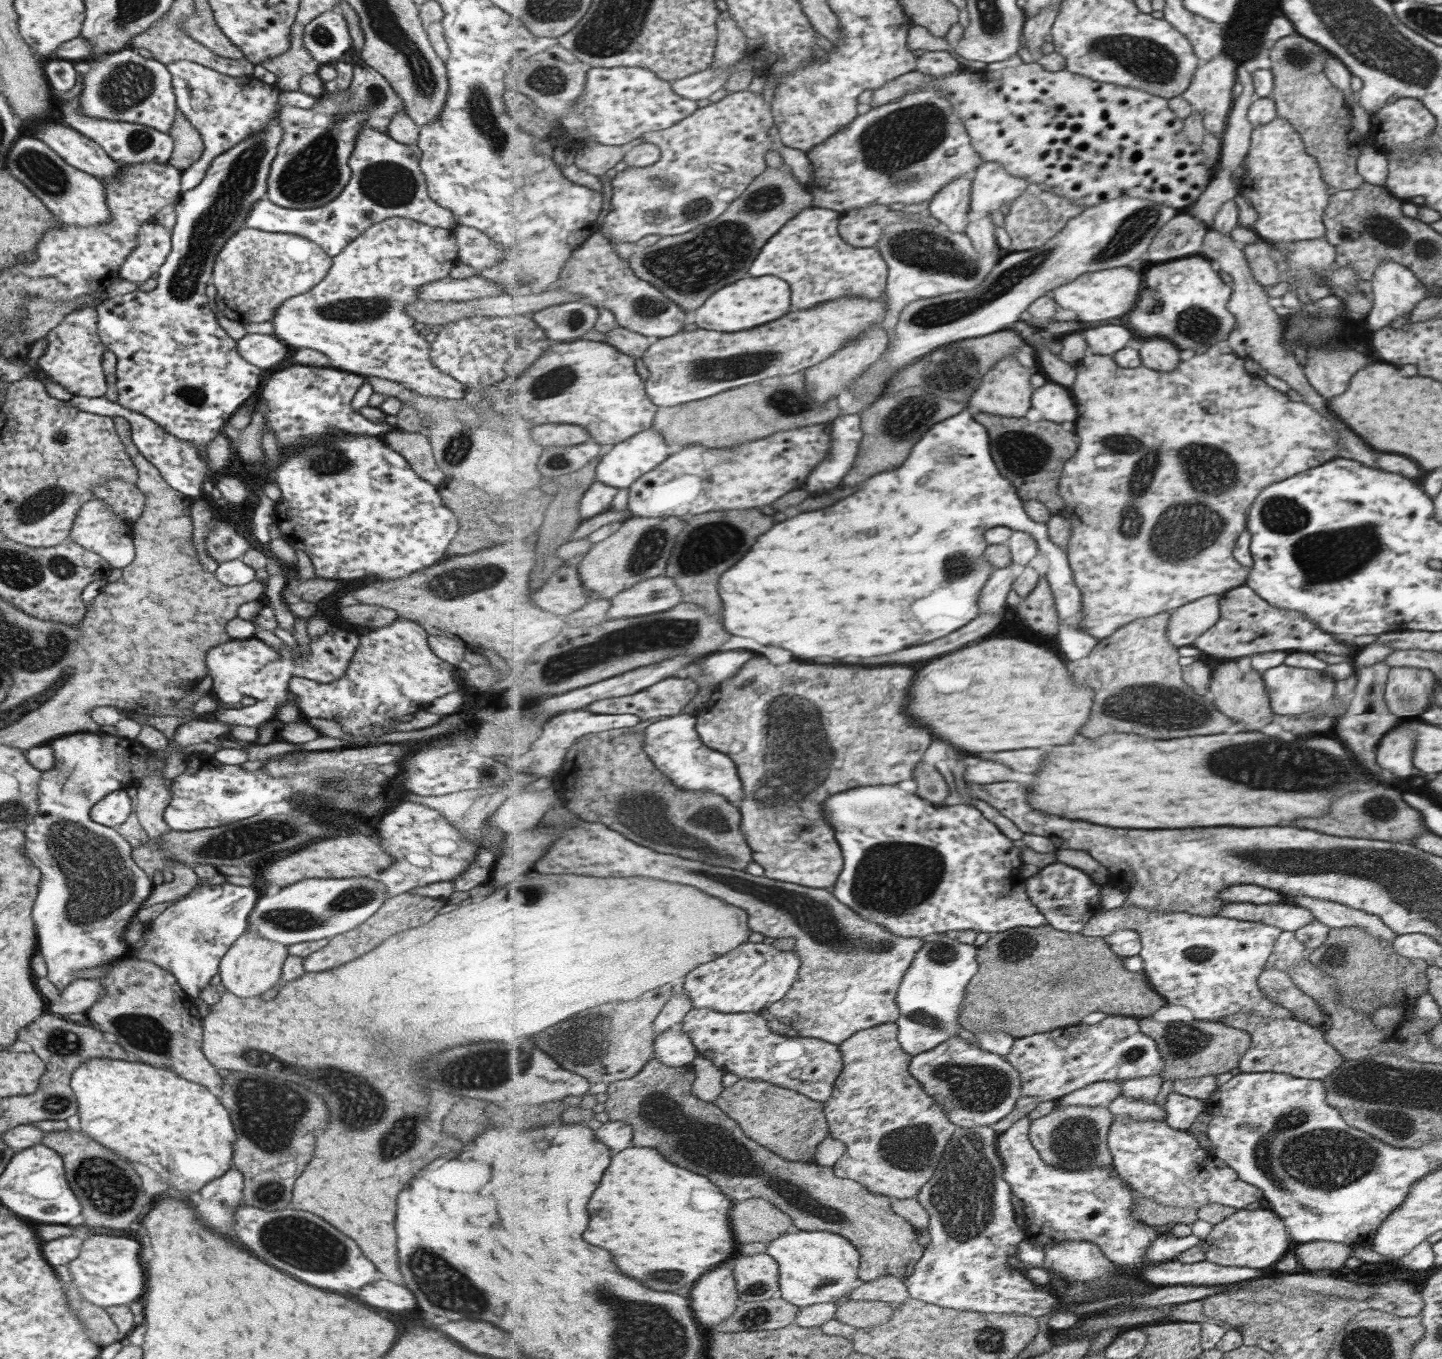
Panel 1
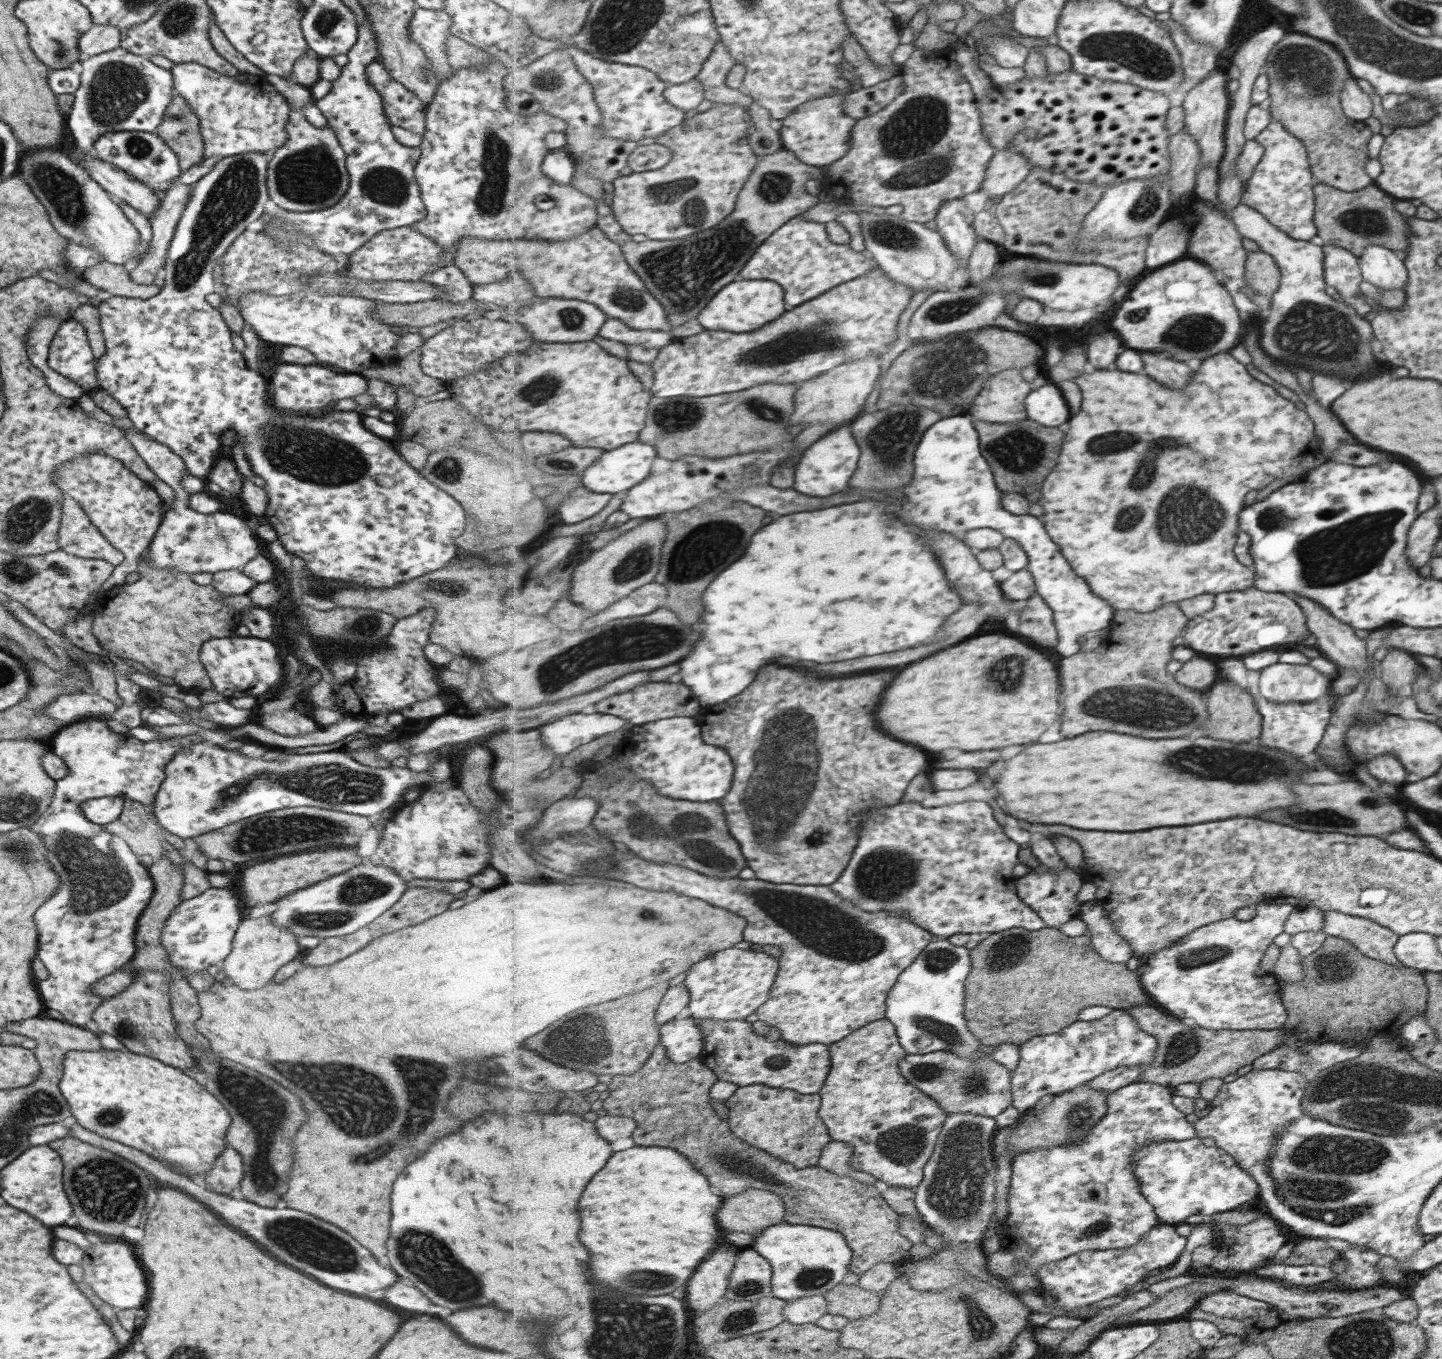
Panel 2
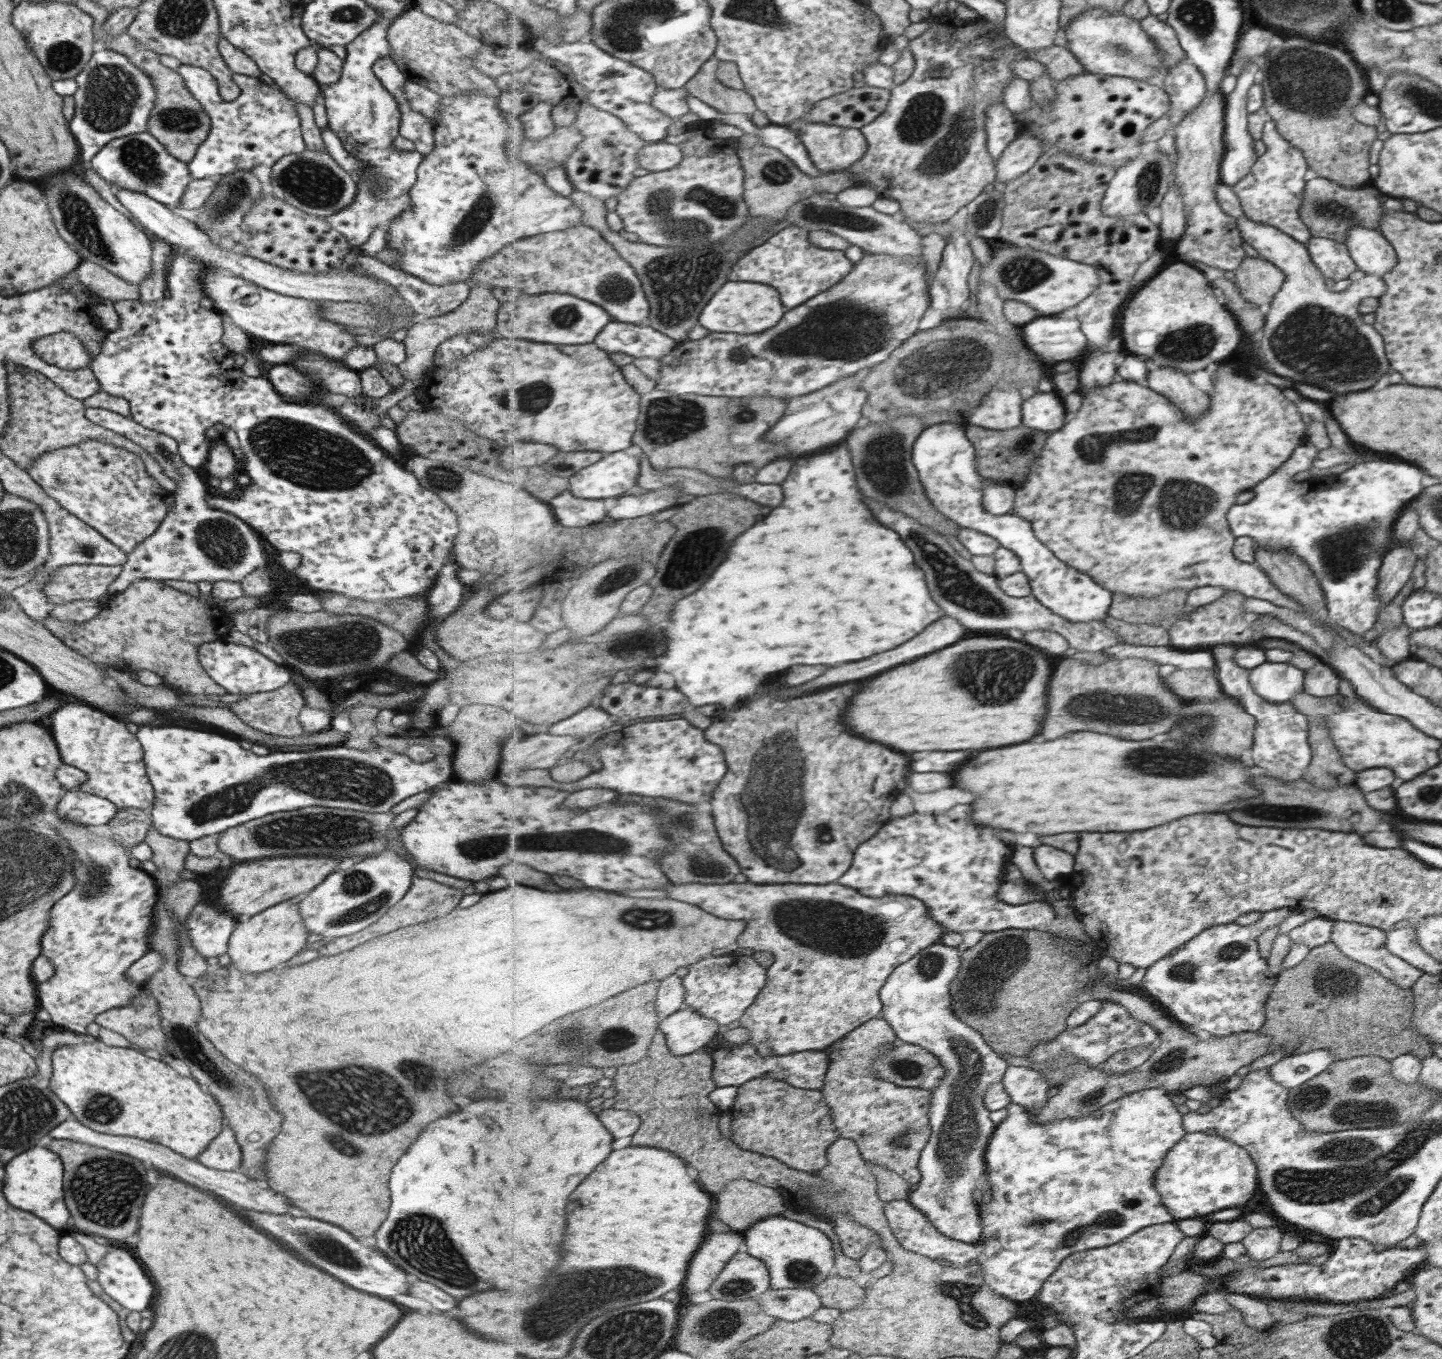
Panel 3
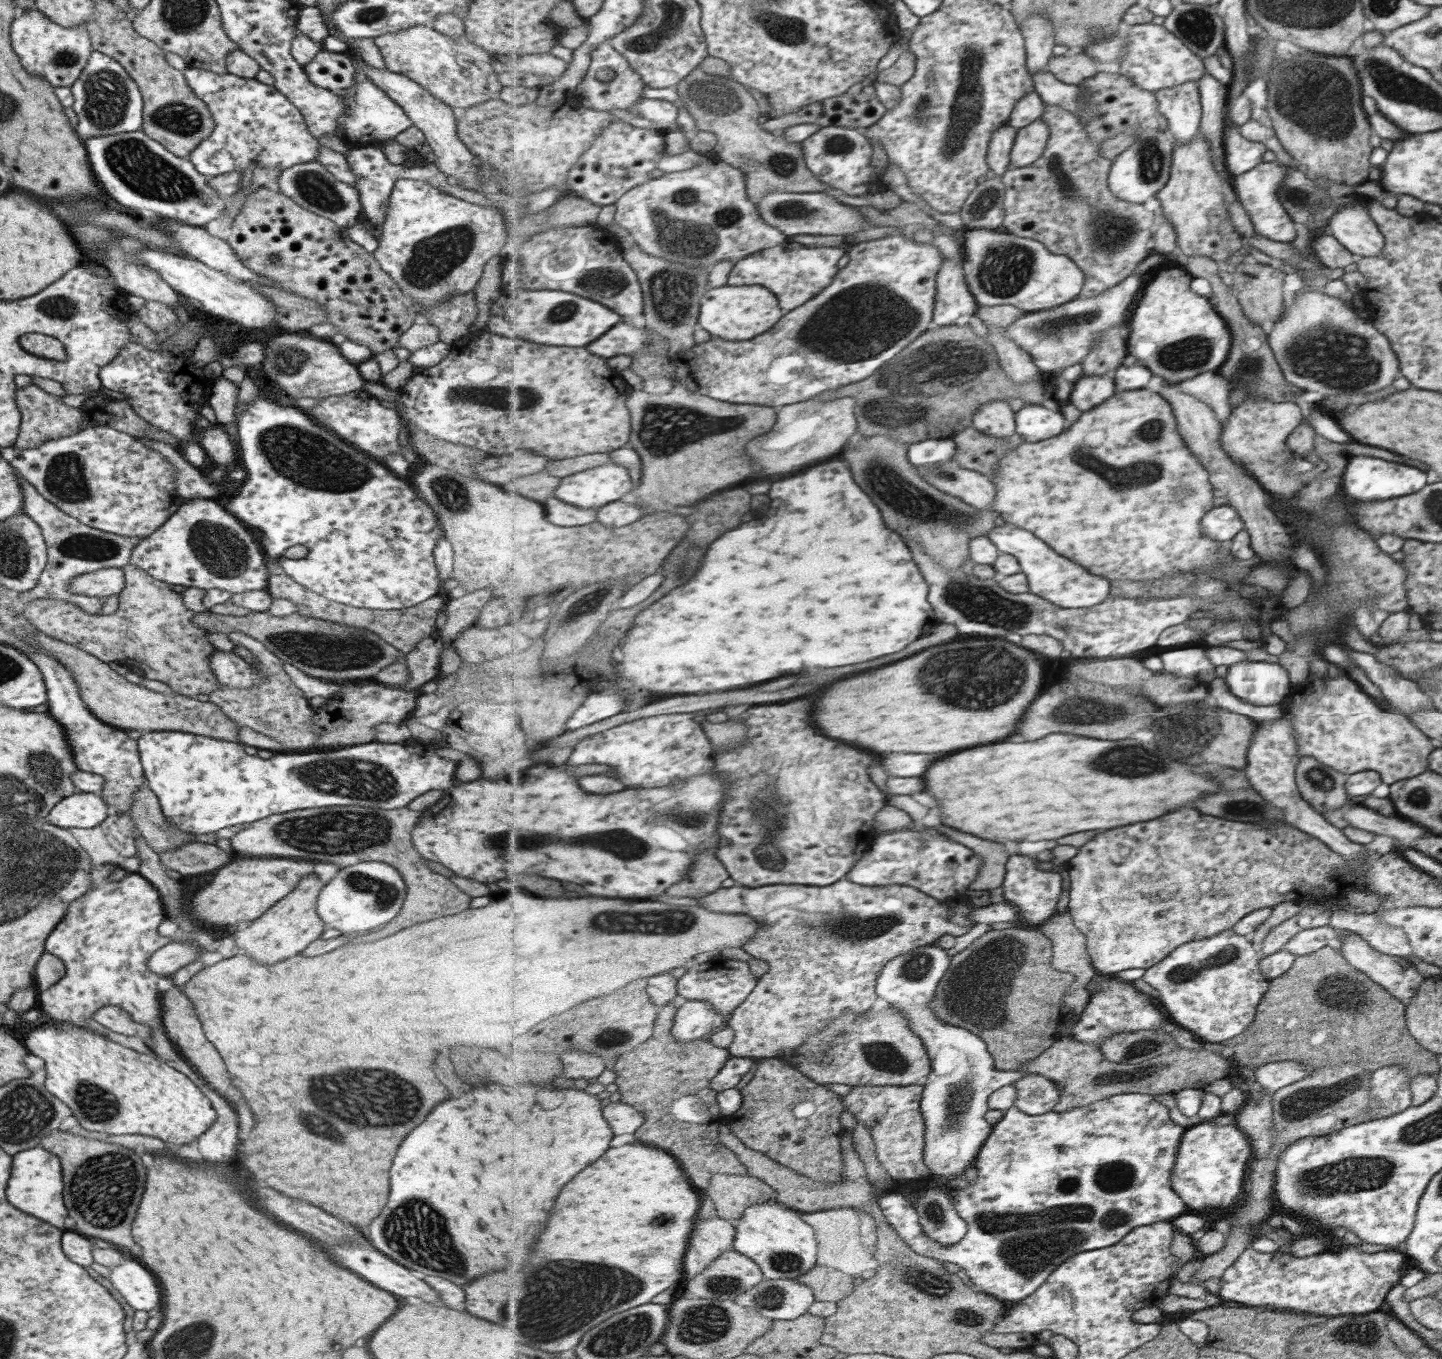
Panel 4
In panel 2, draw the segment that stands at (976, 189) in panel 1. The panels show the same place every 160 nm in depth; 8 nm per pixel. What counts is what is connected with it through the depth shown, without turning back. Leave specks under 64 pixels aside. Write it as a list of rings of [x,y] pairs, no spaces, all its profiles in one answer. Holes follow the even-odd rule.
[[[1012,150],[996,151],[988,166],[988,177],[985,178],[980,192],[989,200],[997,196],[1005,197],[1018,188],[1032,174],[1032,163],[1024,154]]]

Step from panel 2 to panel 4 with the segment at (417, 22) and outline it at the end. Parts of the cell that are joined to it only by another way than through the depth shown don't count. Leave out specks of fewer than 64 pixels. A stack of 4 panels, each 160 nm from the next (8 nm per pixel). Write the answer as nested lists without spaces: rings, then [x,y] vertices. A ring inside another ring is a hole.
[[[413,26],[413,28],[397,32],[397,34],[383,34],[374,38],[373,43],[379,49],[384,65],[389,72],[406,76],[454,111],[497,98],[499,91],[505,84],[505,79],[502,79],[492,69],[491,56],[479,46],[473,46],[471,42],[467,42],[464,36],[453,40],[449,36],[439,34],[431,27]]]

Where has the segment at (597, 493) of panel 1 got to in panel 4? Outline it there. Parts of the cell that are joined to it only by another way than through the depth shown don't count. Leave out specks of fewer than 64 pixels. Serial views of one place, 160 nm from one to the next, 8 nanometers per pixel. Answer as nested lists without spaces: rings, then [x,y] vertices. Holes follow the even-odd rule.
[[[557,496],[551,497],[551,500],[546,500],[544,504],[547,504],[547,518],[557,526],[585,526],[597,521],[598,508],[575,506]]]

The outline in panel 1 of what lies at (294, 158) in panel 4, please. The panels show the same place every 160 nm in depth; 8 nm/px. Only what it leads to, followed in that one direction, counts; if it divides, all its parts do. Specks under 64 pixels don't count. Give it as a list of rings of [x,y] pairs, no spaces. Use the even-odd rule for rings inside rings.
[[[169,62],[169,64],[166,64],[166,69],[170,74],[176,110],[191,123],[191,126],[197,130],[202,140],[202,153],[199,155],[199,158],[191,166],[180,172],[180,192],[182,193],[195,188],[201,182],[213,158],[218,154],[224,153],[225,150],[229,150],[229,148],[245,137],[263,130],[271,119],[277,117],[277,108],[279,106],[276,102],[279,90],[275,85],[269,85],[255,79],[252,74],[230,77],[219,74],[217,71],[195,62]]]

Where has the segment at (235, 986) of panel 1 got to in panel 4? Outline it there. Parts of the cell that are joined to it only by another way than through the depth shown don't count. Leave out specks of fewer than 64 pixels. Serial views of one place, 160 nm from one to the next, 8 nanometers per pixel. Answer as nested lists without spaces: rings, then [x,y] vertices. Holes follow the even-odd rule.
[[[307,874],[289,894],[281,898],[281,902],[273,904],[261,914],[261,918],[255,918],[243,930],[233,934],[235,948],[243,950],[243,954],[251,956],[257,964],[275,964],[299,954],[325,930],[315,910],[317,893],[323,885],[325,883],[317,875]]]

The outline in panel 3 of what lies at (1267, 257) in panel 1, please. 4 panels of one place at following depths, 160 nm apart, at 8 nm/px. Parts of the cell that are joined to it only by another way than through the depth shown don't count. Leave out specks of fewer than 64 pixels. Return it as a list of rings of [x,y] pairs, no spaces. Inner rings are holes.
[[[1245,258],[1233,274],[1240,297],[1264,309],[1271,305],[1284,284],[1284,273],[1263,258]]]

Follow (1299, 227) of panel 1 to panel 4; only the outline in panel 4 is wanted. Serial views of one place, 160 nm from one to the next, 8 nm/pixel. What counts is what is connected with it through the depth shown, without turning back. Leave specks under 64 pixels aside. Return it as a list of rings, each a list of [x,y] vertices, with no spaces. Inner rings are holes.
[[[1278,159],[1271,162],[1260,162],[1251,170],[1244,174],[1233,178],[1236,199],[1242,204],[1250,218],[1254,232],[1266,236],[1269,240],[1275,242],[1291,243],[1295,238],[1295,224],[1291,222],[1291,218],[1281,206],[1281,202],[1277,199],[1277,188],[1281,181],[1285,179],[1286,168],[1280,164]]]

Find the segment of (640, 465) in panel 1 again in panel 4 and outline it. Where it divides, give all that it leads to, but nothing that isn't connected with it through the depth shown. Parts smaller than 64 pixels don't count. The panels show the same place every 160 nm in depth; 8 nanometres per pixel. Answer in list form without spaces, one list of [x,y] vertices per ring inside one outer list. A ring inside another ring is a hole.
[[[611,462],[562,479],[555,496],[590,509],[621,500],[633,488],[628,467]]]

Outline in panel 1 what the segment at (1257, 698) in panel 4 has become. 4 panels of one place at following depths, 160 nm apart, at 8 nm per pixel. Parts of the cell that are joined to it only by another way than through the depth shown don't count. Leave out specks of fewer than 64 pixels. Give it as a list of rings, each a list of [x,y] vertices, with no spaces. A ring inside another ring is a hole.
[[[1280,664],[1263,671],[1261,674],[1263,675],[1264,685],[1267,687],[1268,697],[1271,699],[1274,715],[1297,716],[1303,713],[1319,712],[1328,714],[1328,718],[1337,718],[1339,714],[1343,714],[1343,710],[1346,710],[1346,707],[1343,705],[1334,705],[1329,702],[1333,698],[1333,680],[1325,678],[1317,670]]]

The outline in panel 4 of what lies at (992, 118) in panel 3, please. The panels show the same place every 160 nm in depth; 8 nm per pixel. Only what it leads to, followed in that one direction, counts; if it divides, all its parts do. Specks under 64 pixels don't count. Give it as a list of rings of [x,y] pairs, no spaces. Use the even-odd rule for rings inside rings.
[[[1003,124],[991,133],[991,142],[987,144],[987,164],[991,175],[1003,176],[1010,169],[1011,151],[1016,141],[1018,129],[1010,124]]]

